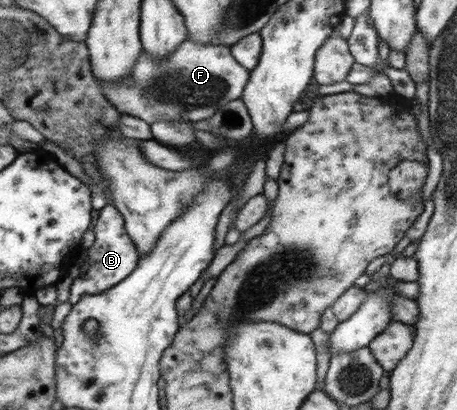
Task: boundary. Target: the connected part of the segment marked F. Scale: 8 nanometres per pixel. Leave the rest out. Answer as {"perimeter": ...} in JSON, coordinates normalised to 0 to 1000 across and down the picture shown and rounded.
{"perimeter":[[[407,95],[359,146],[337,146],[337,141],[328,141],[328,132],[319,122],[311,122],[293,156],[284,190],[269,205],[252,202],[232,210],[225,229],[265,278],[284,278],[306,288],[313,298],[324,298],[324,305],[333,305],[354,288],[376,295],[431,298],[460,288],[481,259],[525,241],[545,193],[547,173],[512,144],[503,112],[438,107],[438,102]]]}

